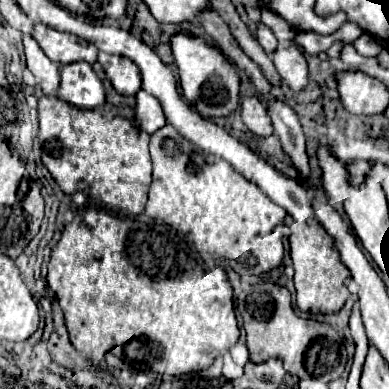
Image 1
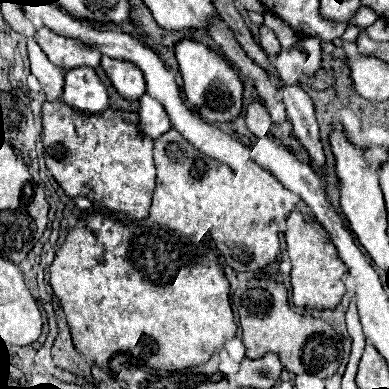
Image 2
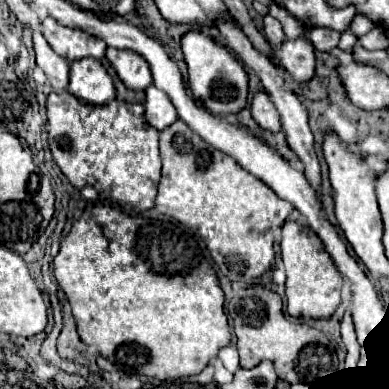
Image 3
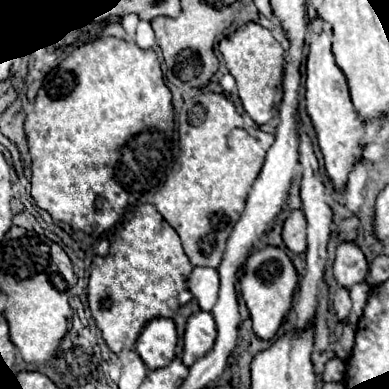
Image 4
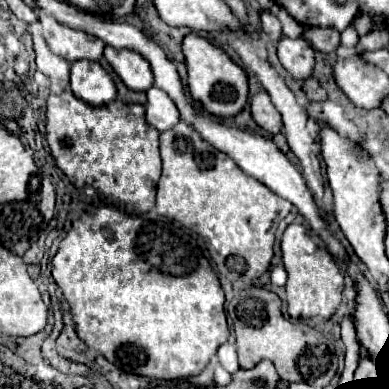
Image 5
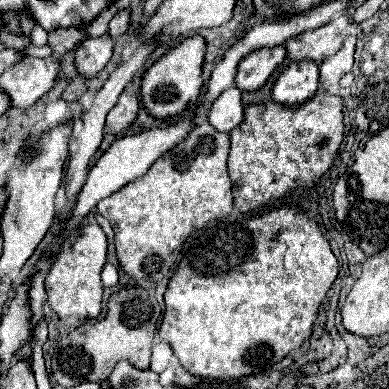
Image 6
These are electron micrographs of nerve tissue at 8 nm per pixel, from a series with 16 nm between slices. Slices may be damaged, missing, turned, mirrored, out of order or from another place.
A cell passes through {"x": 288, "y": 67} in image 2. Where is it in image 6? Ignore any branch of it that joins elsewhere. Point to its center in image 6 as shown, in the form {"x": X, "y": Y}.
{"x": 92, "y": 55}

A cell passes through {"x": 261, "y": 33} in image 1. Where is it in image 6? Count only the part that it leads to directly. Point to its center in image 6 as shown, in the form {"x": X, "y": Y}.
{"x": 118, "y": 25}

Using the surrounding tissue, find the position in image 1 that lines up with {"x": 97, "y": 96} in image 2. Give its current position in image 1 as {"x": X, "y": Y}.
{"x": 93, "y": 92}

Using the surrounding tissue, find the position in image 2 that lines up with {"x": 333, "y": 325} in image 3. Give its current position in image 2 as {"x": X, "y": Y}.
{"x": 338, "y": 316}

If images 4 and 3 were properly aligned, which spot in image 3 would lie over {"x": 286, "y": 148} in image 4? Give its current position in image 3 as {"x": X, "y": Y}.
{"x": 298, "y": 191}

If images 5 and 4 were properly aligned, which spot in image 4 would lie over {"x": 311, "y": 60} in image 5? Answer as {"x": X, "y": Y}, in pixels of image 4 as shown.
{"x": 360, "y": 256}

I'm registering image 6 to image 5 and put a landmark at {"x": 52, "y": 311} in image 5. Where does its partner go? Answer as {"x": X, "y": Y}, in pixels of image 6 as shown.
{"x": 336, "y": 311}

